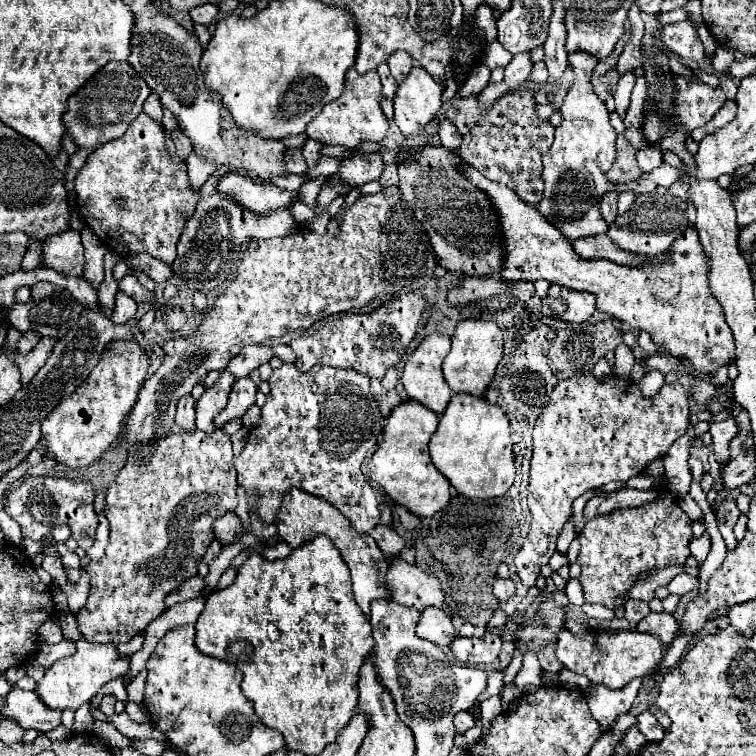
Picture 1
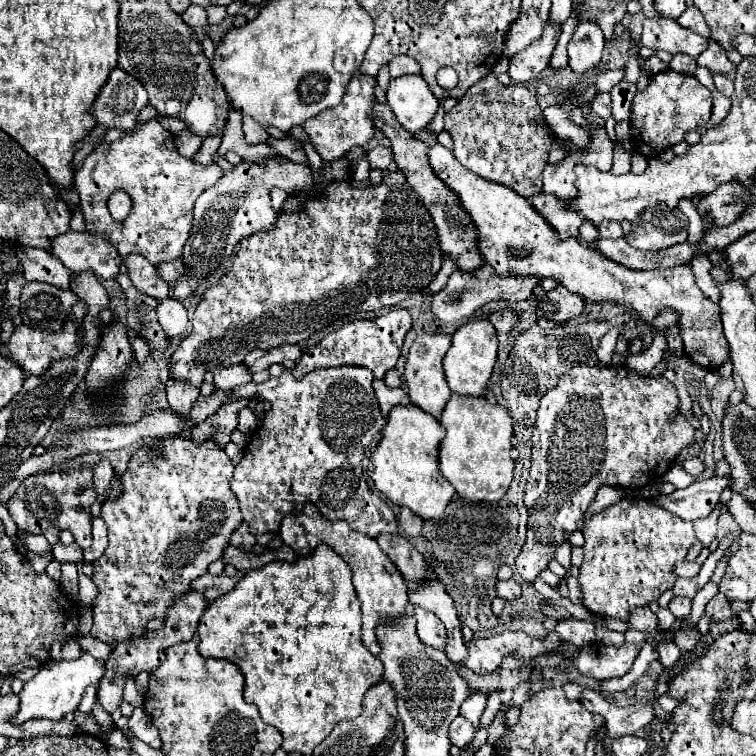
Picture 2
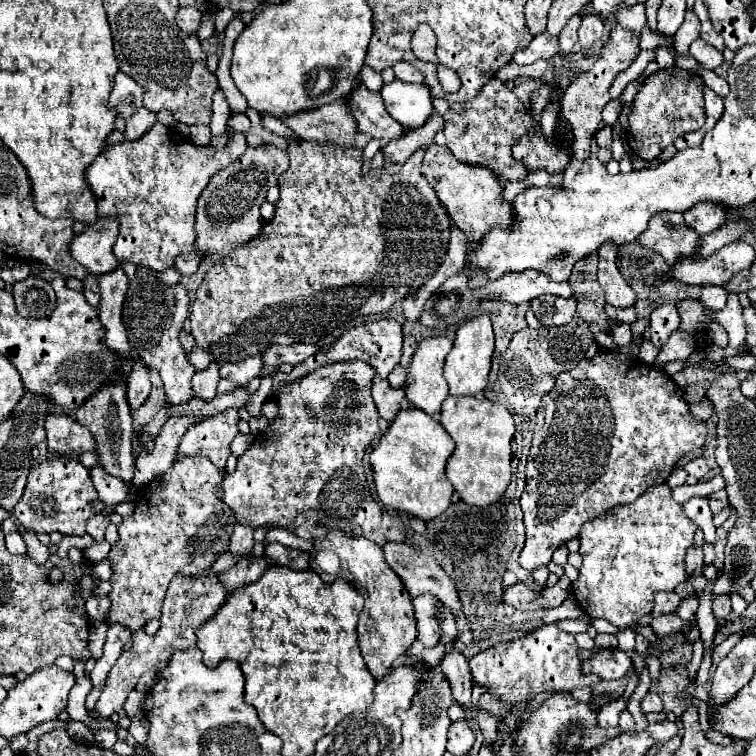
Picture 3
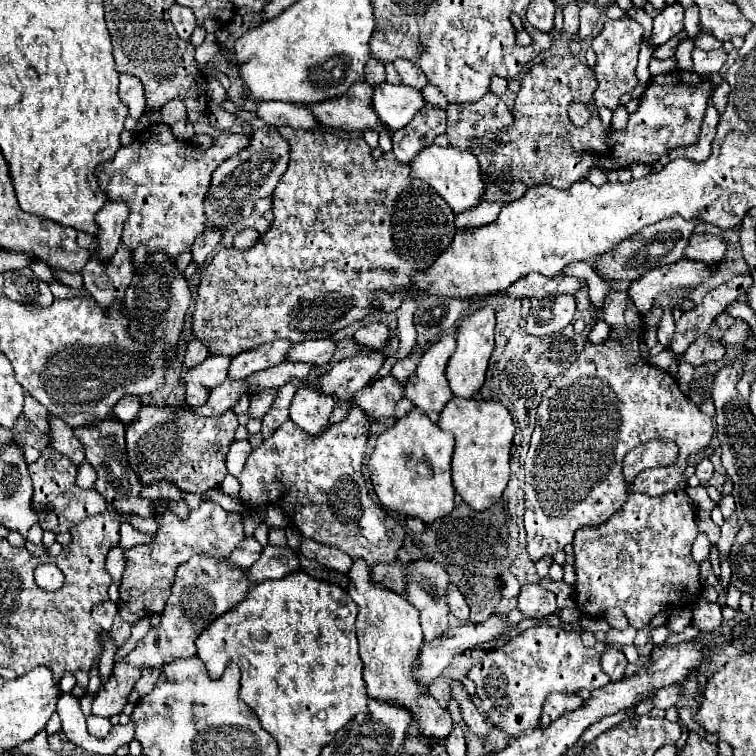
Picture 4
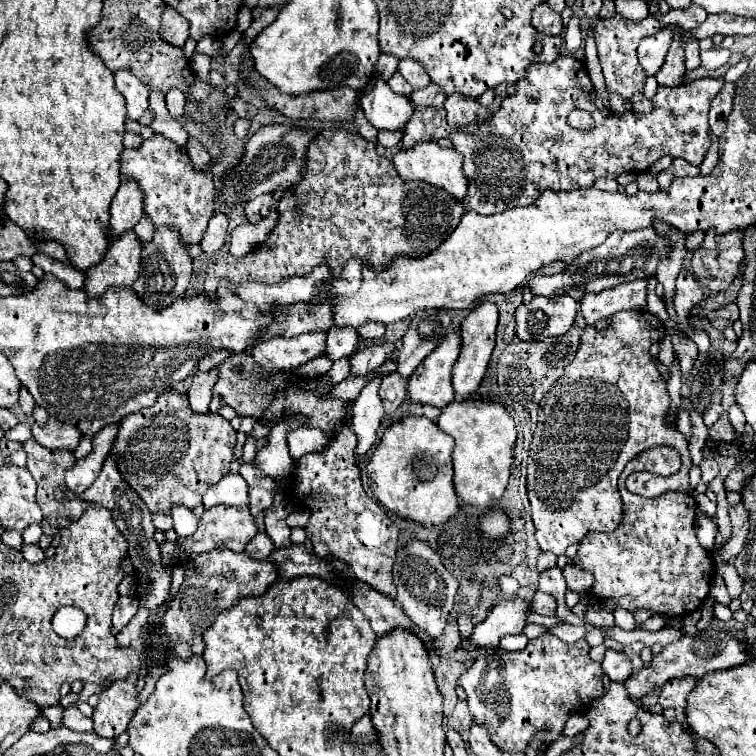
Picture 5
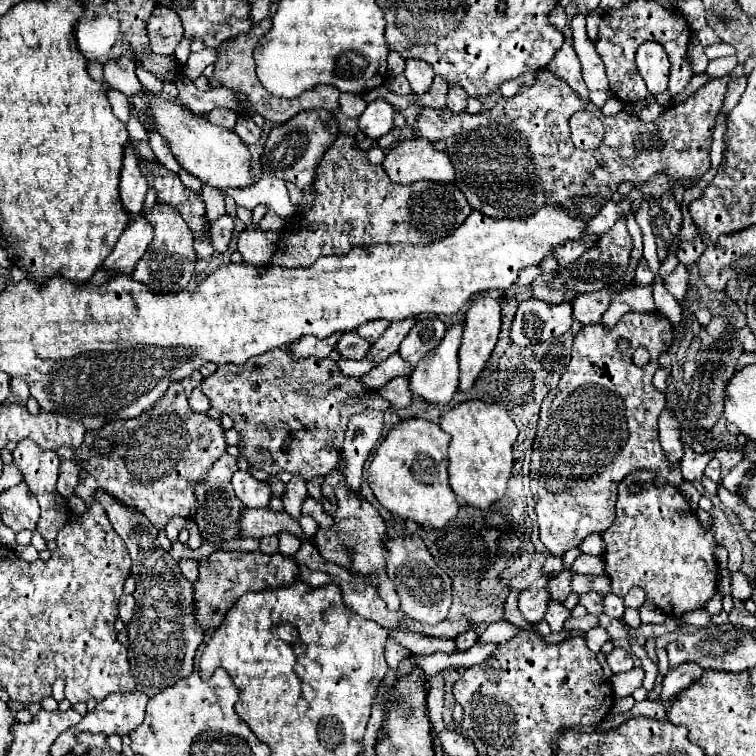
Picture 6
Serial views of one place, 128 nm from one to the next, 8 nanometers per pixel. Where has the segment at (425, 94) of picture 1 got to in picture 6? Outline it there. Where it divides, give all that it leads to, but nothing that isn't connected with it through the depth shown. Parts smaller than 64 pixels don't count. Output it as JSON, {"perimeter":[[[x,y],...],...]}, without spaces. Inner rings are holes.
{"perimeter":[[[374,100],[366,106],[362,116],[358,118],[358,128],[370,138],[380,138],[392,130],[392,120],[396,110],[392,104],[384,100]]]}

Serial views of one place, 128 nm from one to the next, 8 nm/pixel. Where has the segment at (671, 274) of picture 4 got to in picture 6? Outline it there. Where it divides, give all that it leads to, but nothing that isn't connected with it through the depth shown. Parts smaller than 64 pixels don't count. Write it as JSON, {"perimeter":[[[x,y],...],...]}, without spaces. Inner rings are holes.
{"perimeter":[[[600,290],[600,292],[588,292],[584,296],[576,296],[572,300],[572,312],[574,312],[574,320],[582,322],[582,324],[600,324],[602,314],[608,310],[612,296],[618,290]]]}

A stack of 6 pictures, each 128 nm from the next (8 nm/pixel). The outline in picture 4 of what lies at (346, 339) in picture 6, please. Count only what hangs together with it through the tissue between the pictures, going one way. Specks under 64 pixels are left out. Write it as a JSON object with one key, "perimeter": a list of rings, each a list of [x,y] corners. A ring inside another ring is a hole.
{"perimeter":[[[330,338],[324,340],[310,340],[304,344],[294,344],[294,348],[288,354],[290,362],[312,362],[316,366],[324,366],[330,362],[330,358],[336,352],[336,342]]]}

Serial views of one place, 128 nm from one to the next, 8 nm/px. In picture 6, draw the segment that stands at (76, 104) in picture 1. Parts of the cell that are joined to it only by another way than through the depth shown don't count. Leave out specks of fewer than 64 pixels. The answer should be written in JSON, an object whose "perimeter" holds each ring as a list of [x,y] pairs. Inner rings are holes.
{"perimeter":[[[120,56],[120,60],[108,60],[108,64],[104,64],[104,78],[112,88],[120,90],[128,98],[142,90],[142,84],[134,74],[134,62],[124,56]]]}

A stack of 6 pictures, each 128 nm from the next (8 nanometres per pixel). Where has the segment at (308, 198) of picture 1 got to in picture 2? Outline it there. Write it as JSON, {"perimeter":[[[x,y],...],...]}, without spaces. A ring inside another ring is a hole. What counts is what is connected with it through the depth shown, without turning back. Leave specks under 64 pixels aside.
{"perimeter":[[[301,142],[303,145],[303,148],[307,154],[308,160],[310,162],[310,165],[312,169],[316,172],[322,172],[322,162],[323,159],[321,156],[316,152],[315,148],[312,146],[309,142]]]}

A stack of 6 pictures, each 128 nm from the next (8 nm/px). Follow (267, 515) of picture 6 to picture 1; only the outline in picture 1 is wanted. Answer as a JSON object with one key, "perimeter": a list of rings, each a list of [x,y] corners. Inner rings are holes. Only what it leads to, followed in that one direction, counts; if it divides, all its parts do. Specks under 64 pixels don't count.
{"perimeter":[[[220,428],[212,434],[194,430],[176,430],[162,438],[152,454],[142,454],[140,448],[128,452],[126,466],[118,472],[110,484],[104,516],[110,522],[110,544],[100,560],[88,564],[90,594],[84,608],[78,612],[78,628],[86,640],[96,644],[120,644],[132,636],[142,634],[144,628],[158,618],[164,610],[164,598],[176,590],[184,580],[198,574],[198,562],[204,558],[208,544],[214,540],[212,524],[226,512],[234,512],[238,506],[236,492],[236,468],[232,462],[232,444]]]}

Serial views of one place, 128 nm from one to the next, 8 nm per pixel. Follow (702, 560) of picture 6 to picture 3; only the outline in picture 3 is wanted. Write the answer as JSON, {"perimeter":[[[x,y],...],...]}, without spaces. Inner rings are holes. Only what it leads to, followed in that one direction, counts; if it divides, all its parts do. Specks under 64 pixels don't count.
{"perimeter":[[[667,483],[652,486],[631,504],[608,510],[580,530],[578,552],[584,560],[572,592],[590,618],[606,618],[618,628],[628,628],[652,610],[658,590],[672,592],[688,578],[684,554],[698,528],[684,516],[682,504],[672,500],[671,494]]]}

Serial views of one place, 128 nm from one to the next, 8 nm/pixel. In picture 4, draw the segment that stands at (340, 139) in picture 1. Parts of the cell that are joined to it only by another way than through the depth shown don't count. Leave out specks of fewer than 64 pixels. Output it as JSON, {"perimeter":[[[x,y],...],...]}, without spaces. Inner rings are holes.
{"perimeter":[[[258,102],[254,114],[264,120],[268,126],[280,128],[280,126],[290,126],[290,128],[302,128],[302,130],[312,130],[318,126],[316,118],[312,116],[310,108],[304,106],[294,106],[288,102]]]}

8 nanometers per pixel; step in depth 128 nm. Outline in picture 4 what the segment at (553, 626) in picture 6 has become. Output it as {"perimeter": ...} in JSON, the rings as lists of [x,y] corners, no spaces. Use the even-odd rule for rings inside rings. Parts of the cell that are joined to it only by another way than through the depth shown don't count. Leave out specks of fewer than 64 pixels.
{"perimeter":[[[528,584],[518,594],[518,608],[528,618],[542,618],[556,610],[556,596],[540,584]]]}

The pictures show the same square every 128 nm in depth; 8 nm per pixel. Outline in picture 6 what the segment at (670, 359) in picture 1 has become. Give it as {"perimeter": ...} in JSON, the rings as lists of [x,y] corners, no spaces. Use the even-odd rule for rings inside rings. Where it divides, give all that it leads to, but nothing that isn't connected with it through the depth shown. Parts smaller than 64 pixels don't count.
{"perimeter":[[[412,138],[392,146],[382,168],[396,184],[412,184],[416,180],[454,182],[454,168],[446,152],[432,146],[430,140]]]}

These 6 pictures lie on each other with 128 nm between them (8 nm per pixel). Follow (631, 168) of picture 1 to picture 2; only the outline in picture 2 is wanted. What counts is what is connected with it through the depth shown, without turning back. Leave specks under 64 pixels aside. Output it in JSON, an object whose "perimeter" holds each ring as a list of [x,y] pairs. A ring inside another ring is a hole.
{"perimeter":[[[618,142],[616,148],[614,148],[614,166],[612,166],[610,172],[614,175],[621,175],[630,172],[632,156],[633,153],[626,152],[620,147]]]}

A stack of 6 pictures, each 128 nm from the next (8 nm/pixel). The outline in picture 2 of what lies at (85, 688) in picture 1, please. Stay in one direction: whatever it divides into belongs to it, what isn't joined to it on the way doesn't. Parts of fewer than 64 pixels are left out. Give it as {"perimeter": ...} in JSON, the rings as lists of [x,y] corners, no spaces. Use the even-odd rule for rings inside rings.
{"perimeter":[[[82,652],[82,656],[78,660],[50,660],[48,664],[44,664],[38,674],[24,682],[20,696],[20,708],[16,712],[16,716],[12,718],[12,724],[24,724],[32,718],[48,718],[48,720],[62,720],[64,714],[74,712],[80,704],[80,698],[84,694],[84,688],[90,684],[100,684],[104,676],[104,662],[96,660],[92,654]]]}

